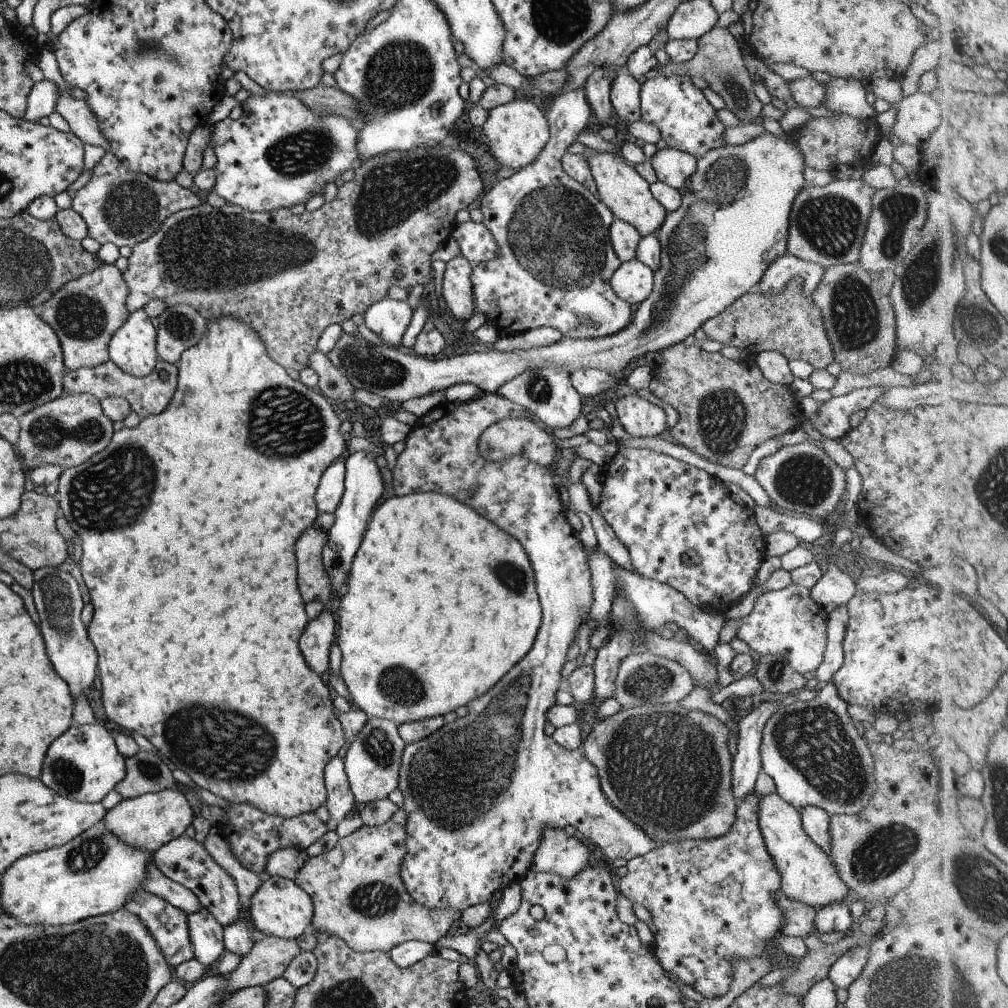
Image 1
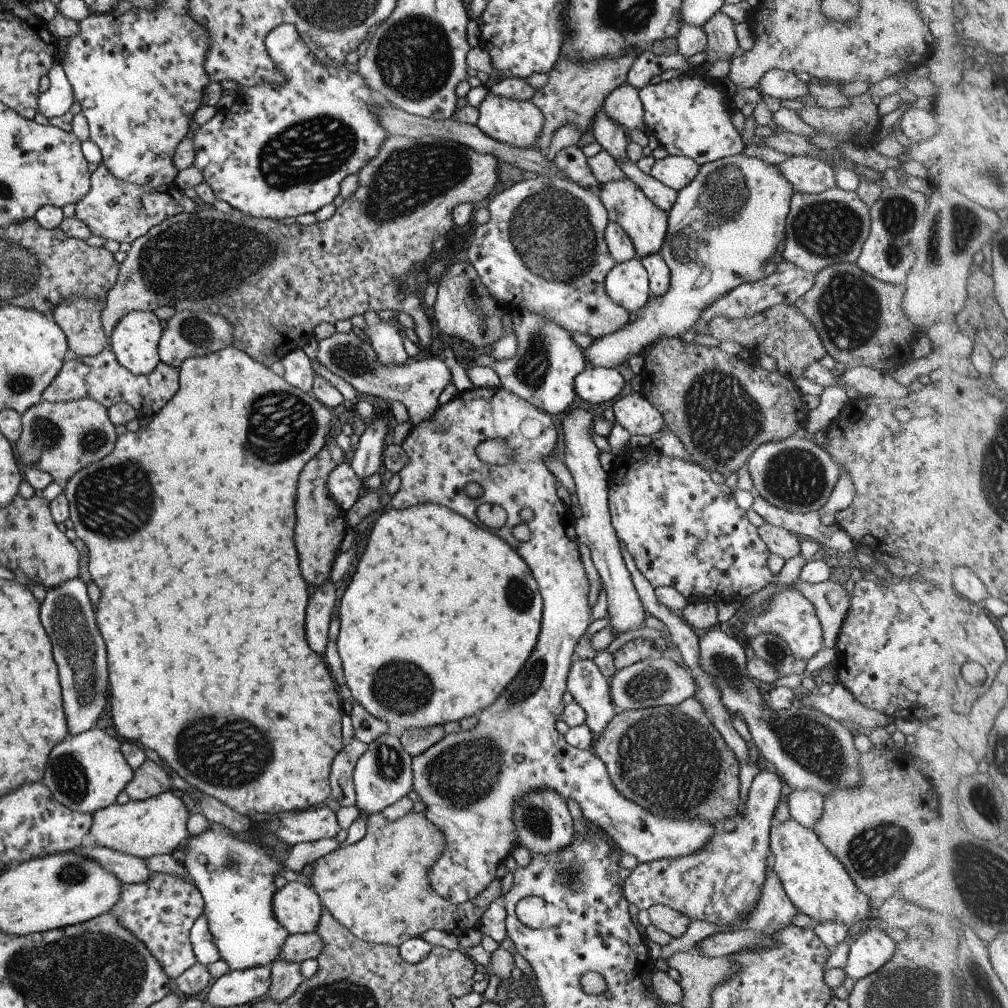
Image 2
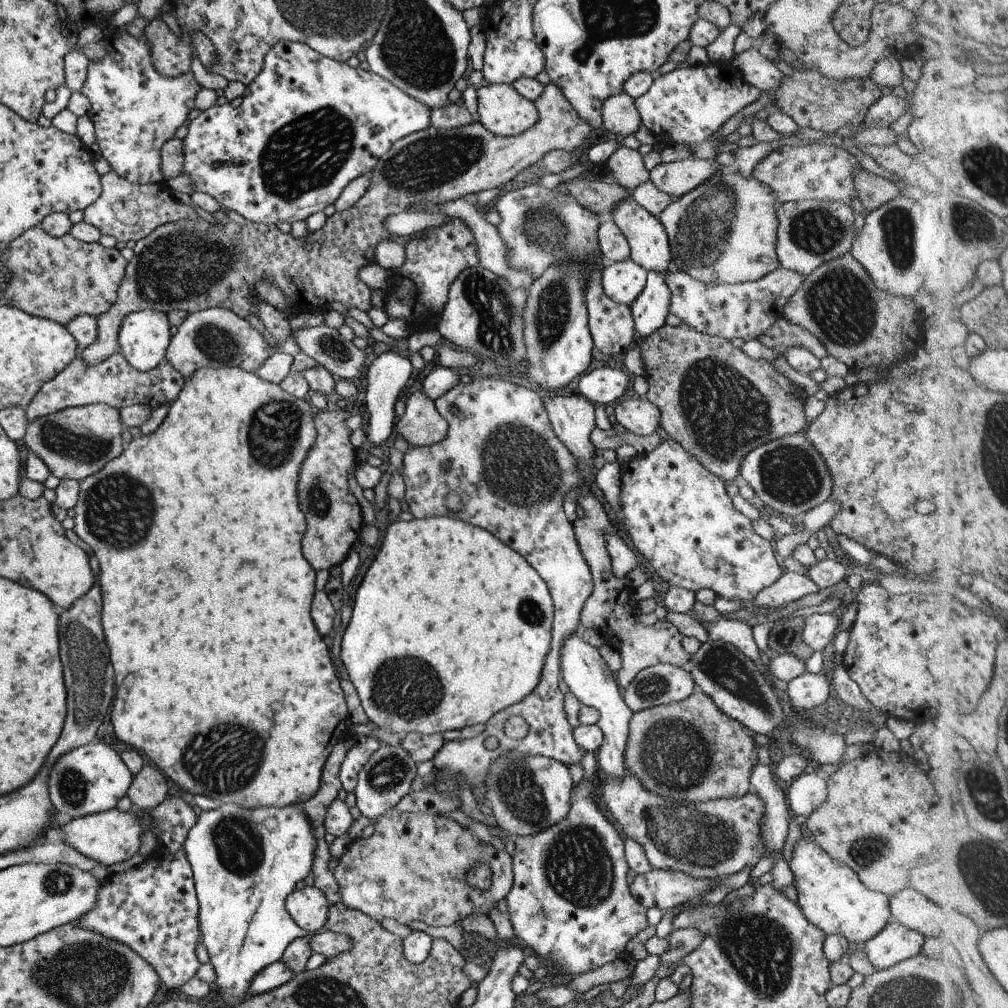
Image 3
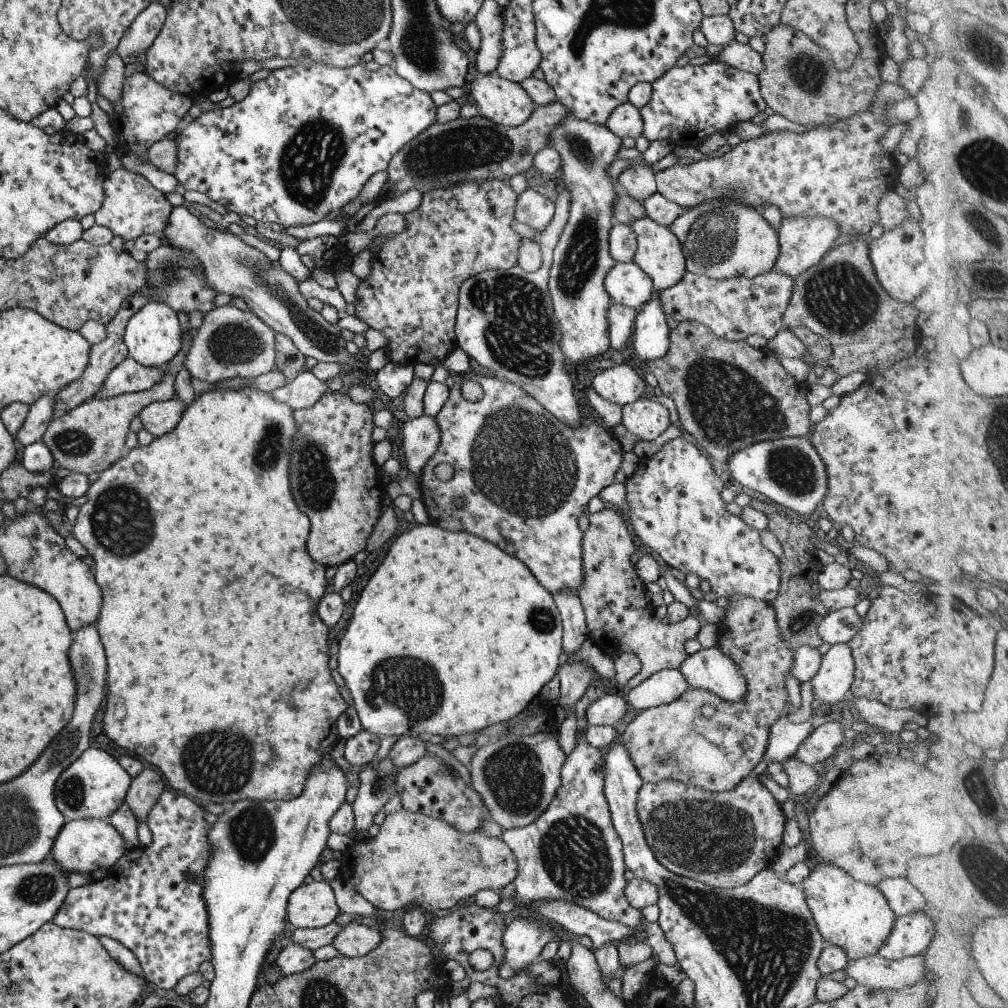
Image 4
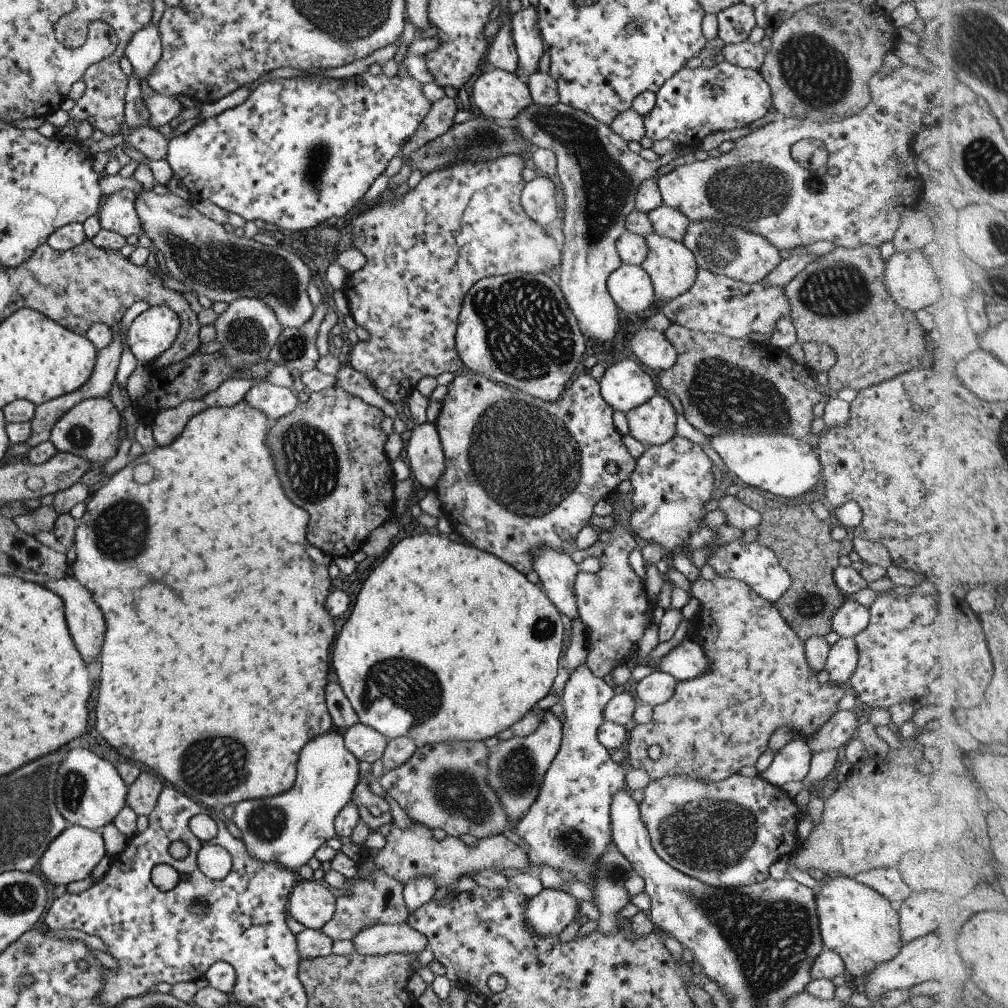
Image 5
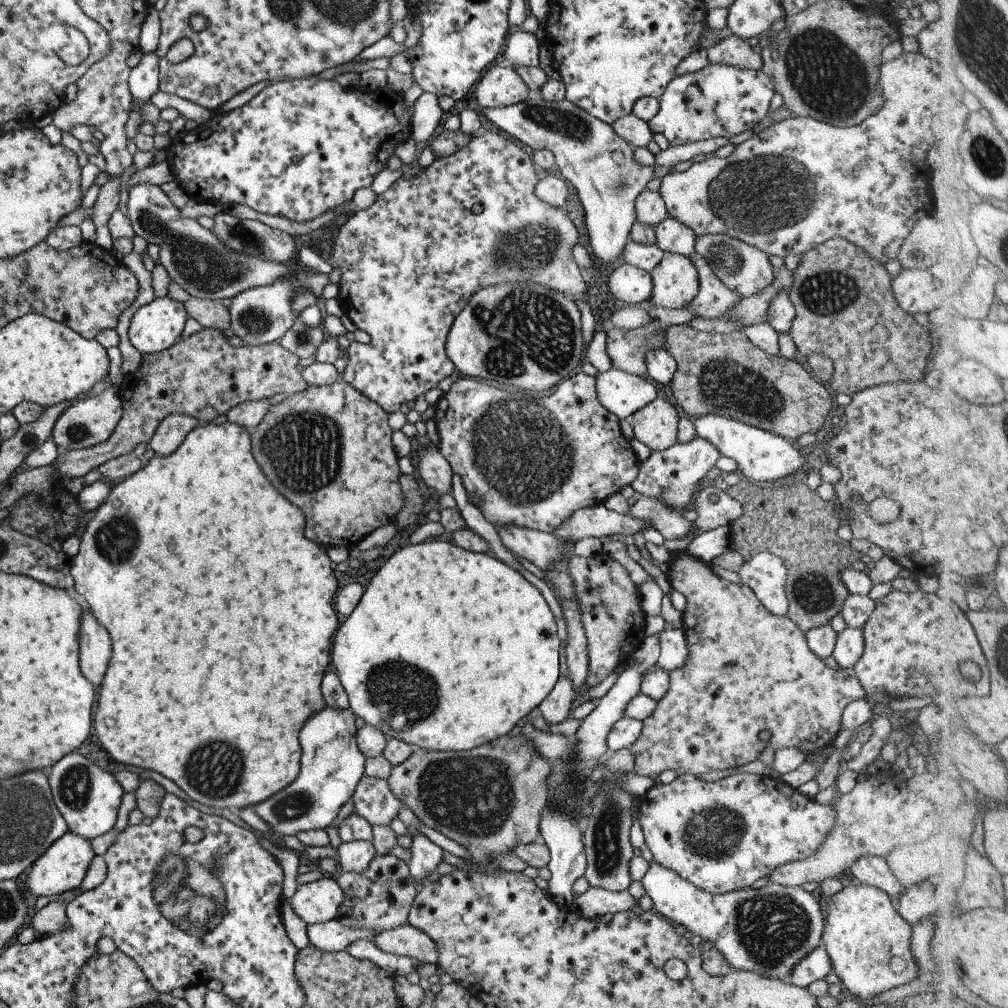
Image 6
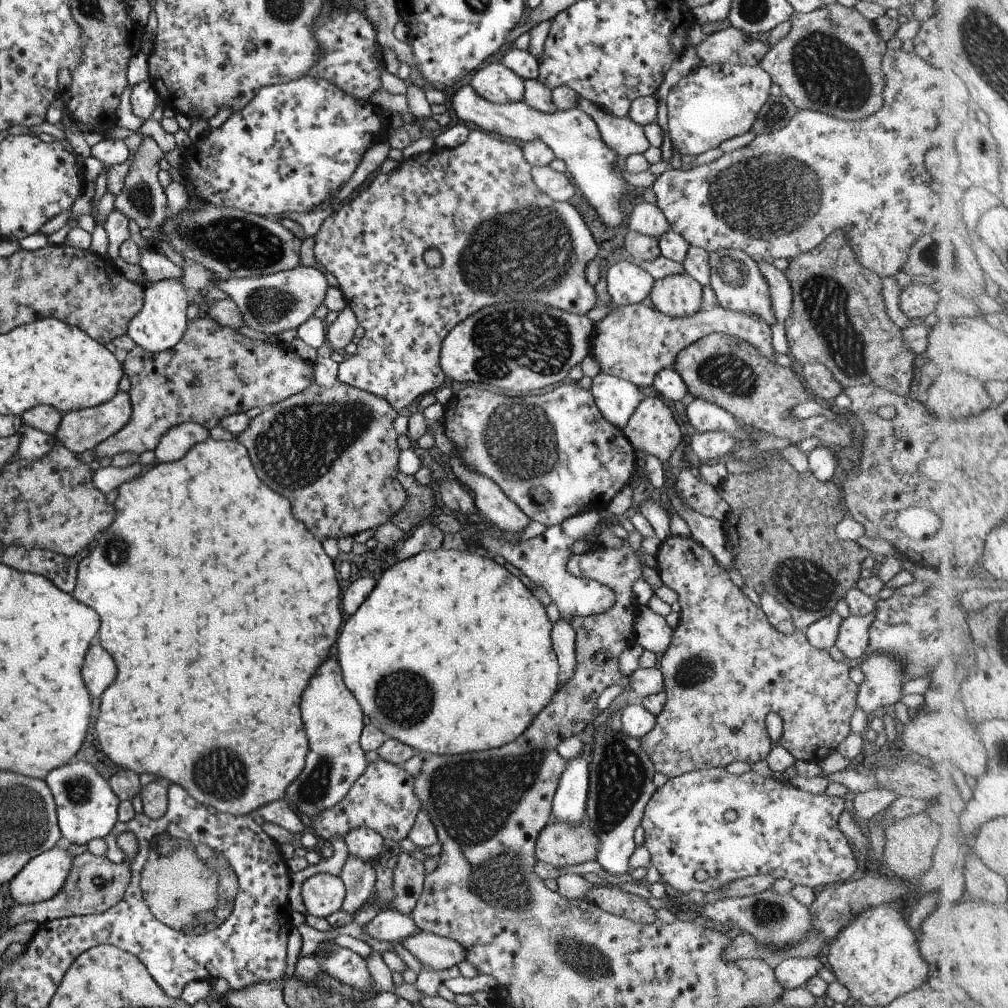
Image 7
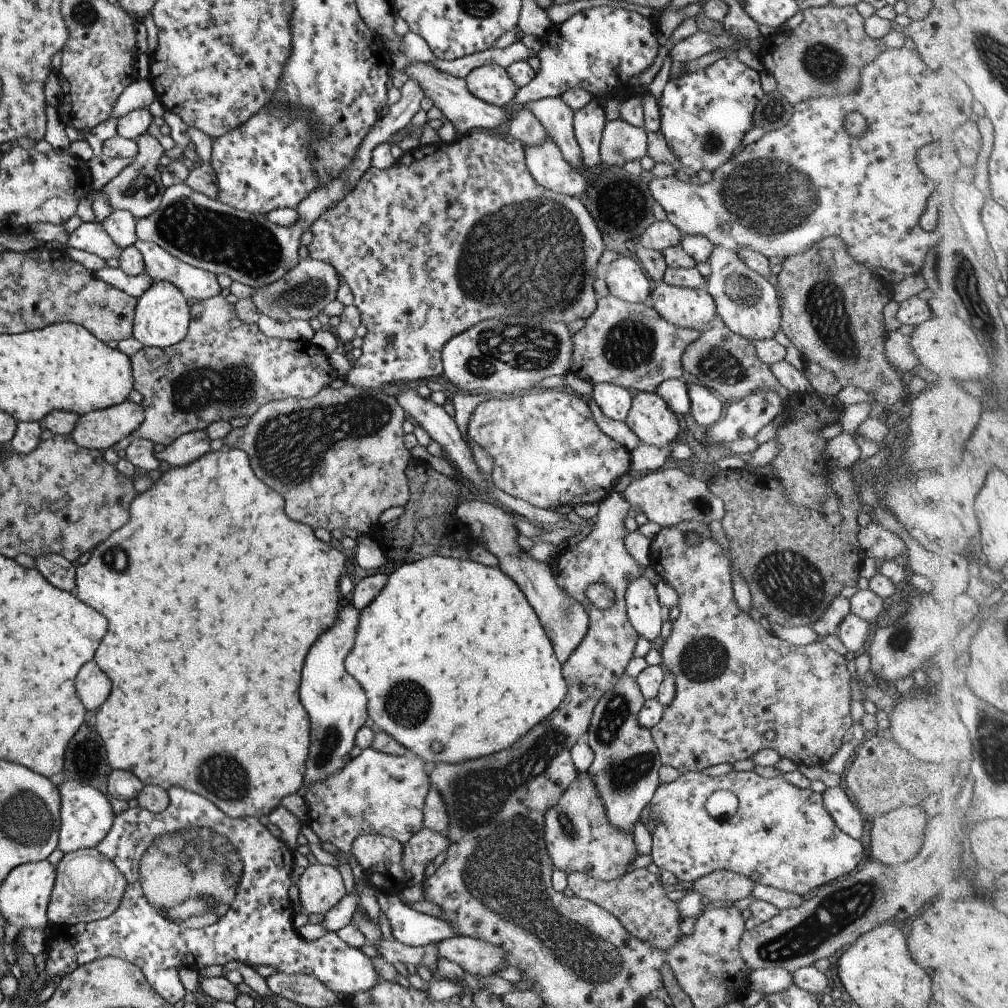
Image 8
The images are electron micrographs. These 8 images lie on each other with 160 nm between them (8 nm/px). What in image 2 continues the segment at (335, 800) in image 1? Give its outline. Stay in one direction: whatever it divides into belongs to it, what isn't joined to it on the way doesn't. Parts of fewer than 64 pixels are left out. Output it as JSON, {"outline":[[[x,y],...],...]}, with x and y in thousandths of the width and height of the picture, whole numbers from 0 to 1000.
{"outline":[[[352,731],[344,735],[331,750],[327,760],[325,775],[328,790],[337,800],[350,799],[352,796],[351,778],[348,772],[354,753],[364,744],[364,738]]]}

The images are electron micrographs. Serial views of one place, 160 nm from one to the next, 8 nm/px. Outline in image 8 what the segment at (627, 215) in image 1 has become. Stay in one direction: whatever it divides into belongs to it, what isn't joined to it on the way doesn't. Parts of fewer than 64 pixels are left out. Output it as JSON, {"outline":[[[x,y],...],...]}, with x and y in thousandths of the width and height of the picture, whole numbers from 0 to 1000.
{"outline":[[[654,281],[645,291],[650,310],[669,324],[696,328],[710,313],[707,297],[697,287]]]}

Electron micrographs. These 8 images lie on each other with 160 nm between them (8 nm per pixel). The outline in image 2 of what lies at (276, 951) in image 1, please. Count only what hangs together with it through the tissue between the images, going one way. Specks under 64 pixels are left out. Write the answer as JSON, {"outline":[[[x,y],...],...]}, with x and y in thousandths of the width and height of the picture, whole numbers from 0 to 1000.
{"outline":[[[313,925],[293,926],[287,928],[275,951],[283,951],[294,955],[303,951],[313,951],[320,940],[319,931]]]}

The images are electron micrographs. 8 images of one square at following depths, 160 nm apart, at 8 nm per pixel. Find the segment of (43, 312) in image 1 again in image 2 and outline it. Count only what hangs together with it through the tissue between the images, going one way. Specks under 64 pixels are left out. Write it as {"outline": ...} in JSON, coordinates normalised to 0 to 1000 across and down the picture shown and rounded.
{"outline":[[[75,293],[57,303],[51,310],[55,321],[63,328],[71,353],[94,353],[108,339],[99,320],[102,298]]]}

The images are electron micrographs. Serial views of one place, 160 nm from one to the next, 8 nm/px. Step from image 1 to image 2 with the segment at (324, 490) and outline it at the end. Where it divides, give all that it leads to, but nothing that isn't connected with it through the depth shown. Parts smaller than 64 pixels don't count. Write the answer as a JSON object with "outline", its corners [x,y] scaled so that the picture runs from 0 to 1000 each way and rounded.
{"outline":[[[336,459],[327,469],[323,478],[327,495],[335,500],[337,506],[344,507],[355,494],[359,476],[342,459]]]}

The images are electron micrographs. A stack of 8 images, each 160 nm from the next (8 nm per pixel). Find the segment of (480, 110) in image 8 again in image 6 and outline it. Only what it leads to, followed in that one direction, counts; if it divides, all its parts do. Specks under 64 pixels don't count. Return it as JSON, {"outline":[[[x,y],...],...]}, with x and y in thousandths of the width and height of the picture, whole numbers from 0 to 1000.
{"outline":[[[526,93],[526,95],[523,97],[523,99],[515,101],[514,103],[509,103],[503,106],[487,106],[487,107],[477,107],[477,111],[479,111],[479,115],[485,120],[486,125],[491,127],[494,127],[495,129],[498,129],[499,131],[503,132],[509,139],[514,139],[517,141],[517,143],[521,143],[521,145],[525,145],[526,148],[530,149],[545,149],[547,153],[549,153],[550,156],[550,163],[553,164],[553,169],[556,171],[556,176],[558,178],[563,179],[564,183],[570,187],[572,190],[572,195],[574,196],[574,200],[577,204],[577,207],[579,207],[579,221],[582,226],[582,231],[584,235],[584,243],[582,247],[584,254],[588,260],[587,265],[589,264],[589,261],[597,261],[598,263],[603,263],[603,261],[606,261],[610,258],[611,255],[617,251],[617,248],[622,242],[622,239],[624,238],[624,232],[627,226],[627,223],[630,220],[630,212],[629,212],[629,199],[630,196],[640,188],[640,184],[642,181],[644,181],[646,178],[649,177],[648,175],[648,165],[649,163],[641,163],[640,165],[636,163],[632,163],[628,157],[628,148],[626,148],[626,145],[624,143],[621,143],[616,137],[613,137],[610,134],[610,131],[605,127],[604,124],[601,122],[596,121],[596,119],[592,119],[592,117],[589,117],[588,115],[585,115],[582,111],[579,111],[576,107],[573,107],[571,104],[568,104],[566,101],[563,101],[563,99],[558,98],[557,100],[542,102],[539,100],[534,93]]]}

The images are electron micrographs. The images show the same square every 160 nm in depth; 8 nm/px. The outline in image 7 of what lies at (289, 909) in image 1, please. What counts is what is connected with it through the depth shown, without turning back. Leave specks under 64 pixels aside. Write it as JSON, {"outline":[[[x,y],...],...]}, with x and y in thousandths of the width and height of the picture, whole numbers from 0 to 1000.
{"outline":[[[313,866],[299,877],[298,889],[305,907],[322,912],[337,903],[341,877],[336,868]]]}

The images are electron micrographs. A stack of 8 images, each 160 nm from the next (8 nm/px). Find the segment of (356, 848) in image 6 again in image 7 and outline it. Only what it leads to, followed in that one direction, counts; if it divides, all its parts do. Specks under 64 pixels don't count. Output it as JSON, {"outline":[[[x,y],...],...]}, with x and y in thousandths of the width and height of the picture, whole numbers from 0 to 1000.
{"outline":[[[346,848],[335,868],[341,877],[337,903],[350,909],[367,891],[372,881],[373,867],[369,855]]]}

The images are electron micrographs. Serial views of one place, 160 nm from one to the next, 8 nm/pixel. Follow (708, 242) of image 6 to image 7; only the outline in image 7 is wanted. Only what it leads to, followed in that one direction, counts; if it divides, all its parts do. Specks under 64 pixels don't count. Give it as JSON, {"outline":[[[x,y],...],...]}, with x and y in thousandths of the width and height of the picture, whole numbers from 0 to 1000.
{"outline":[[[713,247],[702,251],[702,265],[702,282],[708,290],[711,303],[721,308],[750,313],[762,324],[769,319],[761,281],[755,274],[750,260],[742,252],[731,247]]]}

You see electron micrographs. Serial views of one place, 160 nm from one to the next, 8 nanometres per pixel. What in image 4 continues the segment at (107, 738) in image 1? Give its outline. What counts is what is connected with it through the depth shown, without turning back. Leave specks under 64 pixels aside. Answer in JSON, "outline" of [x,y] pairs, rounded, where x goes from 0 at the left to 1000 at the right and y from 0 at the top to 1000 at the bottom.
{"outline":[[[87,740],[57,771],[54,778],[55,800],[66,814],[80,813],[106,814],[107,810],[123,796],[129,776],[129,770],[116,754],[98,742]]]}

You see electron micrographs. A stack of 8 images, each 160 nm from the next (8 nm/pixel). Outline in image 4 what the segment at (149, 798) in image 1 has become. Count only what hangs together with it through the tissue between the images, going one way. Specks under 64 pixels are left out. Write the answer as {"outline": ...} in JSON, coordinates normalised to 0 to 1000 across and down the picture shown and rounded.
{"outline":[[[80,813],[65,814],[54,831],[50,846],[56,859],[64,866],[91,866],[98,861],[108,861],[124,845],[122,832],[106,814]]]}

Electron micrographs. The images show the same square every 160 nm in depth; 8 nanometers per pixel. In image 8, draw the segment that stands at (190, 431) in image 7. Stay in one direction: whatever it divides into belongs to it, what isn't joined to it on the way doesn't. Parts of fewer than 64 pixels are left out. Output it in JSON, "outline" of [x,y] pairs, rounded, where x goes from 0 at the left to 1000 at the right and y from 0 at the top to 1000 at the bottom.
{"outline":[[[202,427],[181,431],[157,449],[156,456],[163,462],[184,462],[207,449],[207,438]]]}

